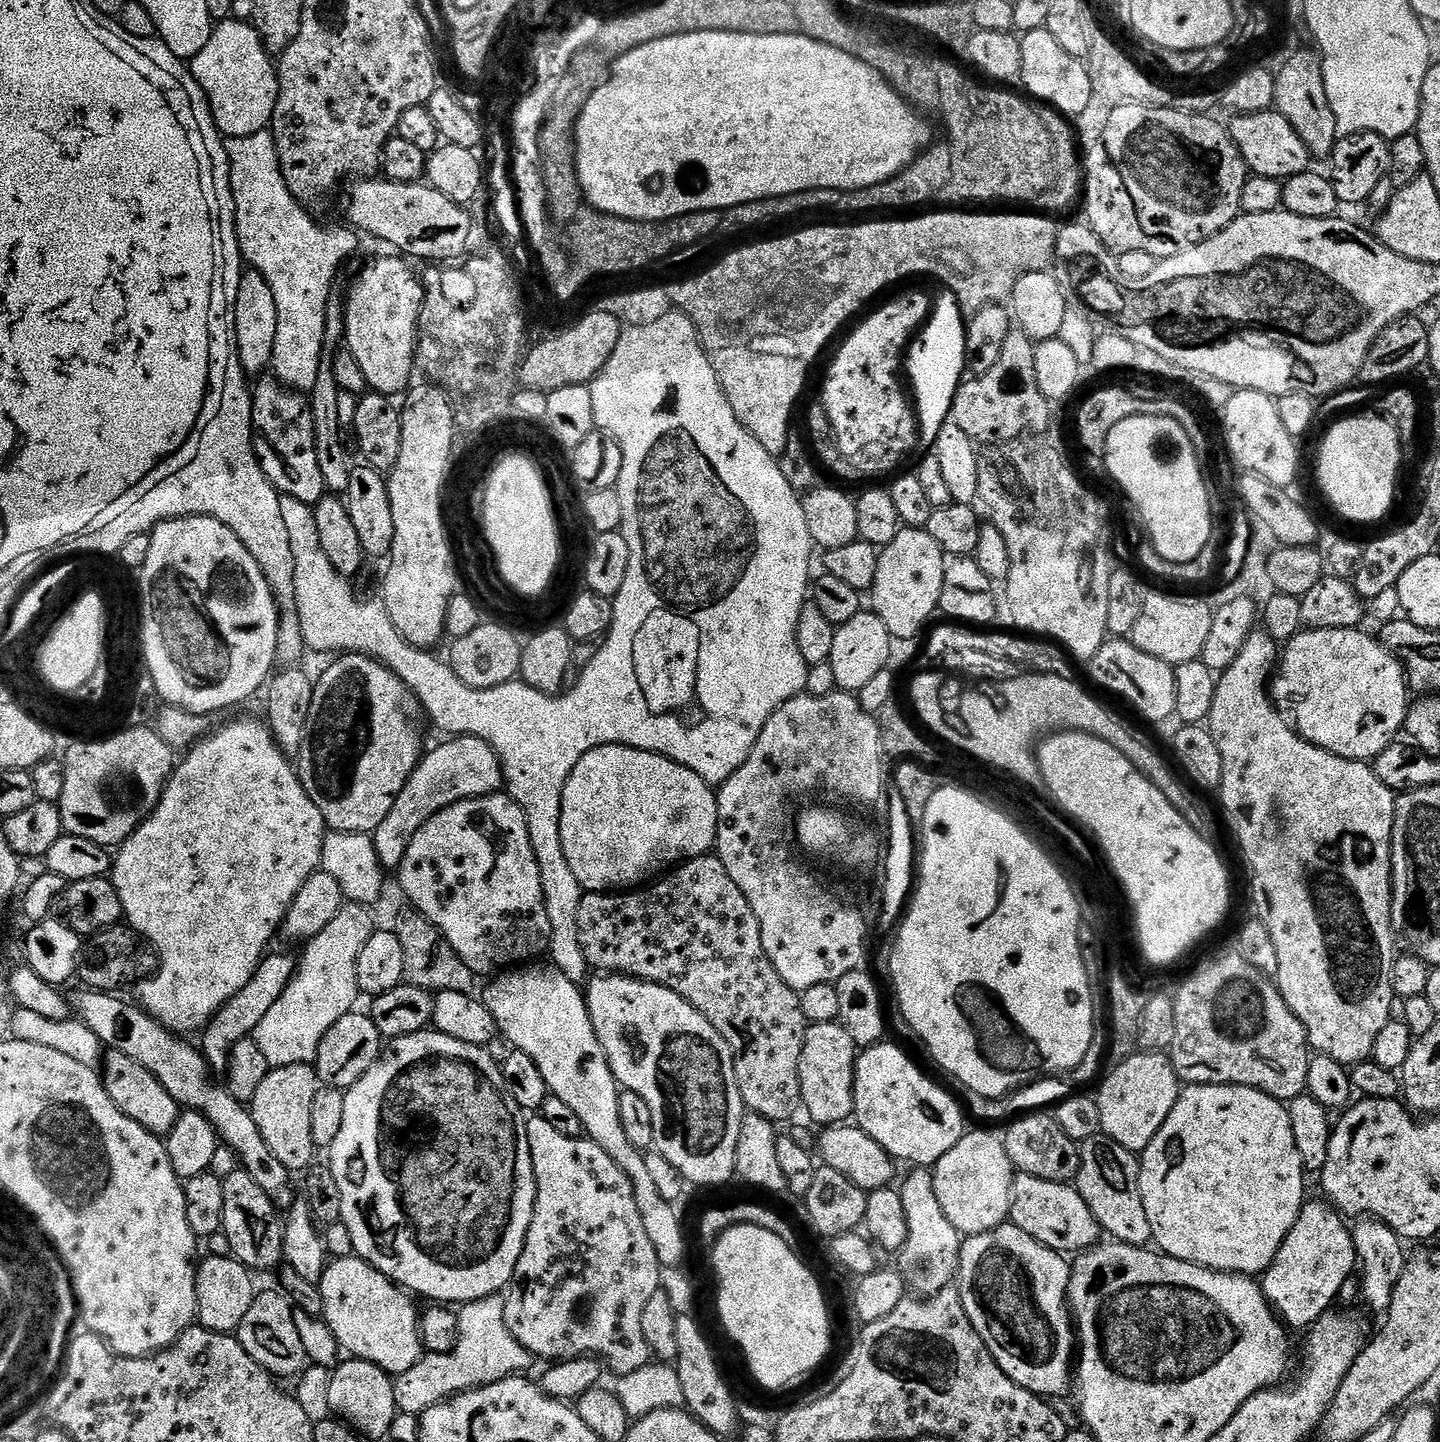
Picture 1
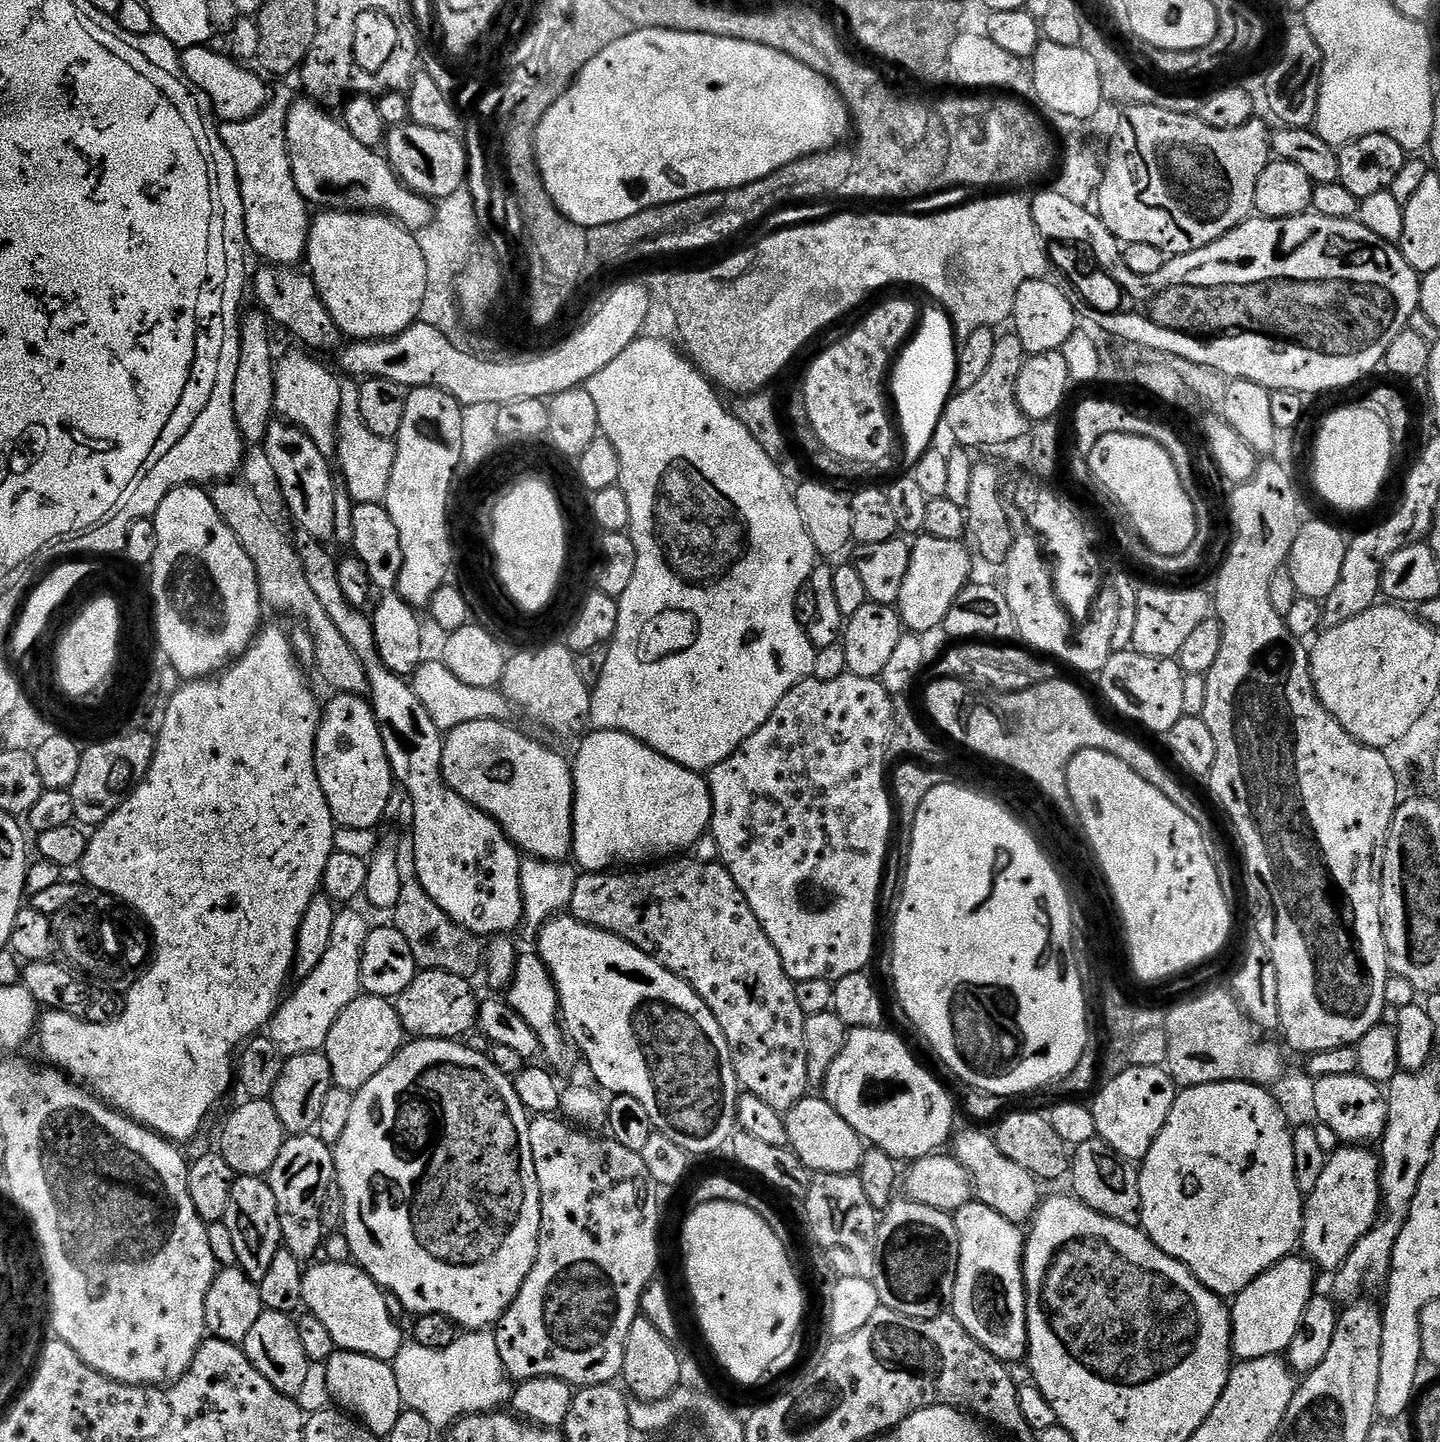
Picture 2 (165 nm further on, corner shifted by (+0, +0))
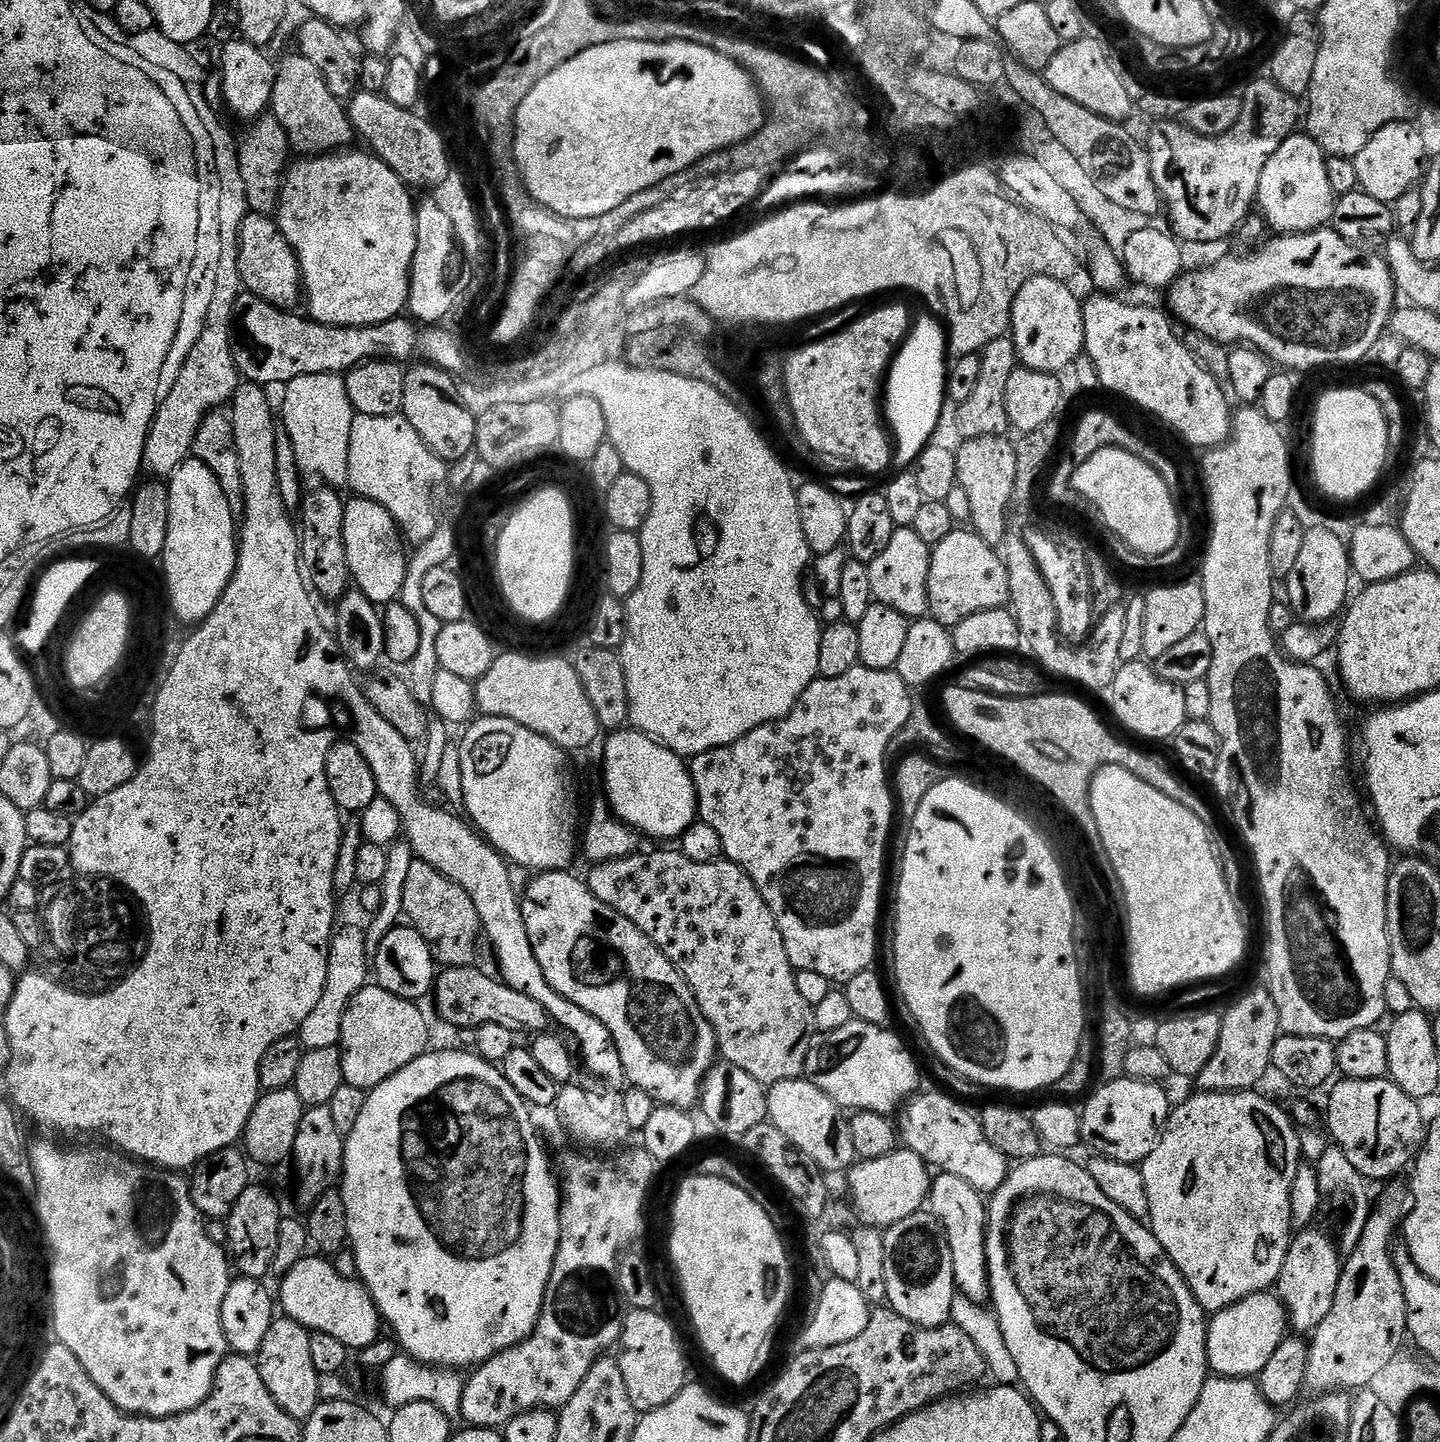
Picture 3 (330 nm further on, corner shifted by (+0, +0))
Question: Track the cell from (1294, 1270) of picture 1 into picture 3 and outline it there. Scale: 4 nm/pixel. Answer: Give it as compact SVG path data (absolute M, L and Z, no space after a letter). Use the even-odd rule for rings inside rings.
M1271 1291L1256 1292L1215 1313L1207 1321L1208 1367L1217 1377L1256 1378L1285 1337L1286 1313L1279 1299Z

